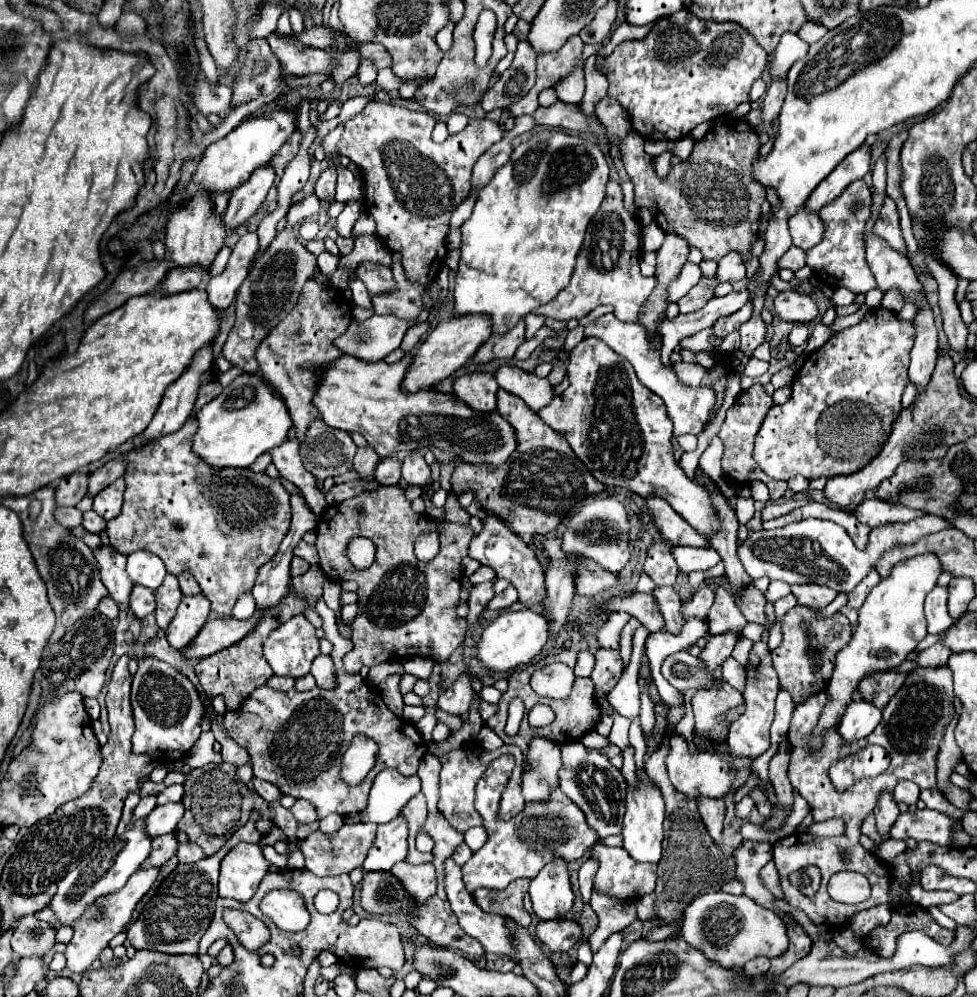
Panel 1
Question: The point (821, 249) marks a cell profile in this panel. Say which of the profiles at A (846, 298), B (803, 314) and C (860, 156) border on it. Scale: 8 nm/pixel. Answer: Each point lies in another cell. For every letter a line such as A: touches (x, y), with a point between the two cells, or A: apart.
A: touches (848, 289)
B: apart
C: touches (840, 194)

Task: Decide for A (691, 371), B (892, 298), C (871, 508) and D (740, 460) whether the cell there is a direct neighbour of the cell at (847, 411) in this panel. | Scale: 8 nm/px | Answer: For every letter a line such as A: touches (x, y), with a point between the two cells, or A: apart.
A: apart
B: touches (889, 309)
C: apart
D: touches (753, 449)

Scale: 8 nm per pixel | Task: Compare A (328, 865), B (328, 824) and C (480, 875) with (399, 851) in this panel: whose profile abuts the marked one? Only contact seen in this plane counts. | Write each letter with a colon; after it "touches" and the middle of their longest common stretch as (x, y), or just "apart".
A: touches (370, 846)
B: apart
C: apart

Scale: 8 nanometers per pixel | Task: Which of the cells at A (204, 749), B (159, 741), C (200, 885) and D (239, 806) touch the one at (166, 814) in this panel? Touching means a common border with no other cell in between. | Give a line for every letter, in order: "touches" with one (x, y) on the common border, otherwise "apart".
A: apart
B: apart
C: apart
D: touches (182, 814)

